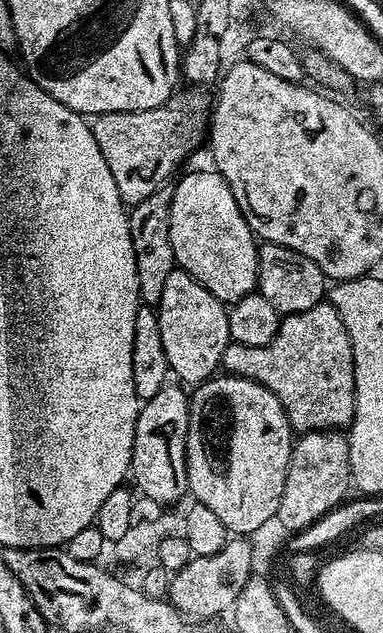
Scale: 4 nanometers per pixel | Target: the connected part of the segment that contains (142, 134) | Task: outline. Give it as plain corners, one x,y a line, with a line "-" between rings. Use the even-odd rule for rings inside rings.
183,89
176,90
171,98
166,99
161,105
157,105
153,109
145,109
144,111
114,111
113,113
105,113
104,115
94,116
91,123
91,132
97,141
97,149
101,149
101,157
105,157
105,165
109,165
109,173
113,173
113,181
117,181
117,193
123,198
124,204
134,205
145,201
145,197
149,197
149,193
153,193
157,188
164,186
168,182
167,178
171,174
174,176
180,170
179,166
187,159
187,154
198,145
199,142
204,142
205,136
209,131
209,99
202,95
202,90
187,89
191,91
183,91

